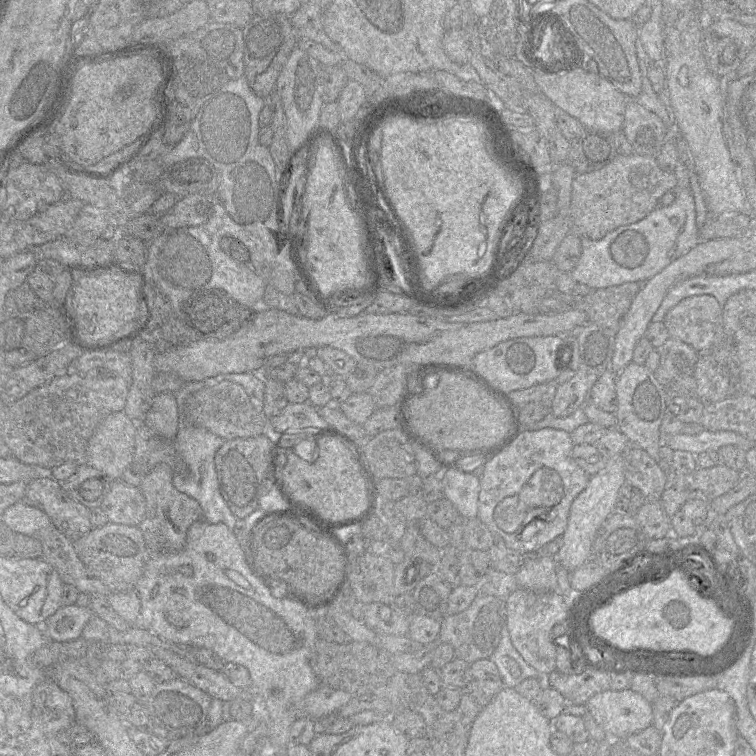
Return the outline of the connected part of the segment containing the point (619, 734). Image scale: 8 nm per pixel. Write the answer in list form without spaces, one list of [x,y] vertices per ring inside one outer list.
[[[628,688],[606,690],[587,701],[587,710],[613,740],[625,740],[653,723],[653,704]]]

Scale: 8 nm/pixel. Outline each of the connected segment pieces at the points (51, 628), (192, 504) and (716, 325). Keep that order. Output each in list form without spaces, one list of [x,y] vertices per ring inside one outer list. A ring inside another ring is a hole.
[[[62,606],[45,621],[46,637],[55,642],[76,640],[92,615],[89,607]]]
[[[160,463],[144,475],[139,489],[146,501],[143,521],[138,525],[150,554],[177,552],[183,549],[188,528],[203,519],[199,503],[179,492],[172,483],[173,470],[166,463]]]
[[[710,295],[681,300],[666,313],[663,322],[671,338],[685,342],[699,353],[710,352],[726,338],[723,308]]]

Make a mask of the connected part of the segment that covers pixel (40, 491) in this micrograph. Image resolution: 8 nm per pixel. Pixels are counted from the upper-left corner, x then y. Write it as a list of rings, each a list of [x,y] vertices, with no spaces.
[[[44,476],[30,481],[22,501],[45,512],[52,525],[72,541],[93,528],[90,509],[70,498],[53,478]]]

